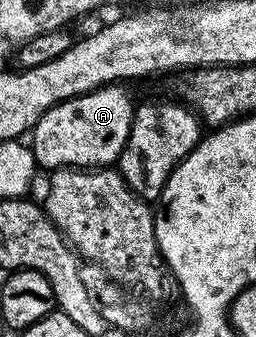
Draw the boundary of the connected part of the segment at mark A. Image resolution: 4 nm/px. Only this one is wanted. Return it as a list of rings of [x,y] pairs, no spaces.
[[[105,86],[72,100],[63,100],[31,129],[30,147],[41,169],[100,170],[119,161],[132,129],[134,103],[120,86]]]

